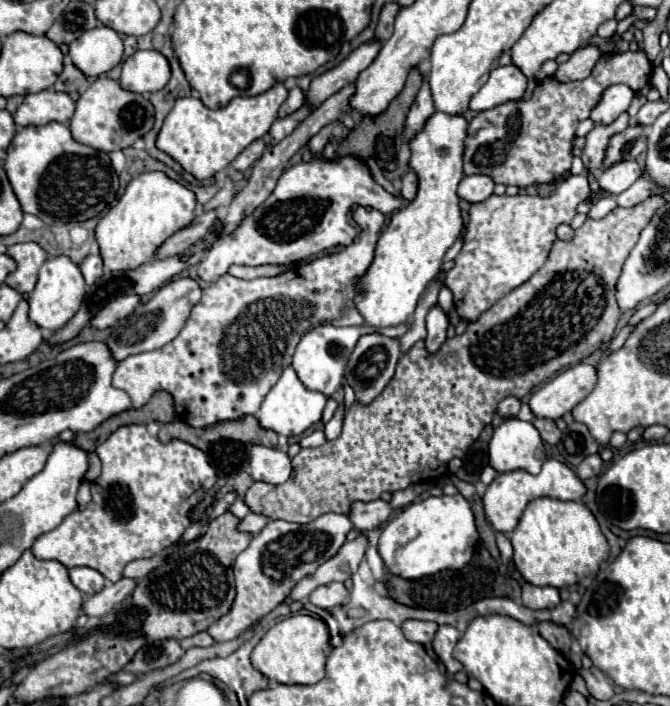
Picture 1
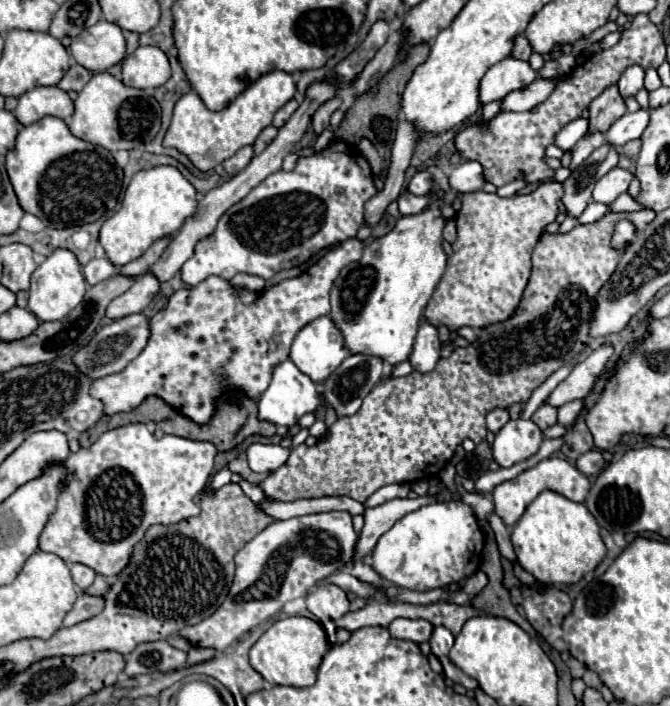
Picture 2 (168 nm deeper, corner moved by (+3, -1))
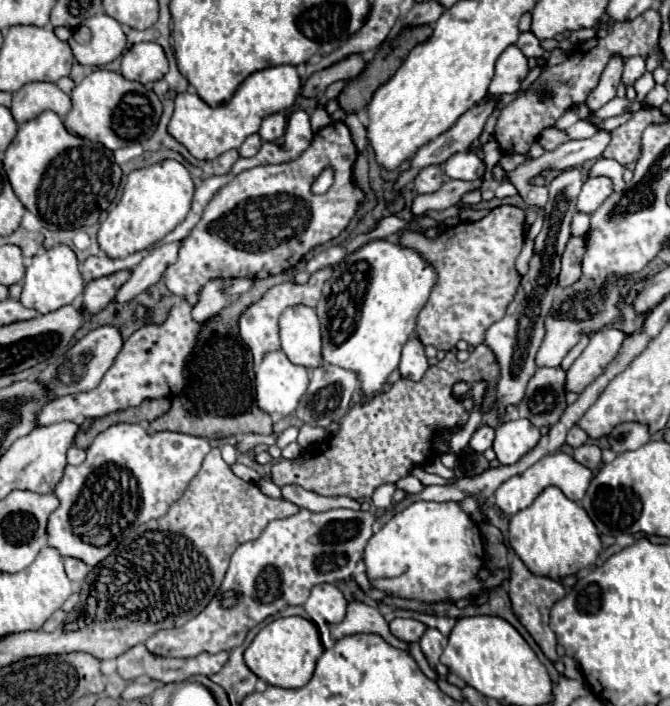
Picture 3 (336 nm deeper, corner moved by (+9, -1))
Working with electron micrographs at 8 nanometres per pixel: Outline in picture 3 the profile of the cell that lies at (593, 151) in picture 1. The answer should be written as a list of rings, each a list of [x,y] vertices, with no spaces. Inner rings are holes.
[[[614,56],[614,58],[608,62],[606,70],[602,72],[602,78],[600,78],[598,86],[596,86],[596,88],[590,92],[590,96],[586,98],[586,106],[588,106],[590,110],[602,108],[602,104],[610,102],[610,100],[616,96],[616,88],[618,88],[620,78],[622,78],[622,68],[624,68],[624,62],[622,62],[622,58],[618,58],[618,56]]]

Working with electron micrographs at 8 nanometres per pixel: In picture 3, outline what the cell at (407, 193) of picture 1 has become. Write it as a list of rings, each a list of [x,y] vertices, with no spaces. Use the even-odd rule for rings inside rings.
[[[426,166],[418,172],[418,176],[414,178],[414,190],[418,194],[426,194],[426,192],[436,192],[442,186],[442,174],[438,166]]]

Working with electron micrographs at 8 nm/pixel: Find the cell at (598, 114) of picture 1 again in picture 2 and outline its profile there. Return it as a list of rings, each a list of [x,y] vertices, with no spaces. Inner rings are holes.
[[[638,64],[626,68],[626,72],[618,80],[618,88],[624,98],[636,96],[636,92],[644,88],[644,68],[640,68]]]

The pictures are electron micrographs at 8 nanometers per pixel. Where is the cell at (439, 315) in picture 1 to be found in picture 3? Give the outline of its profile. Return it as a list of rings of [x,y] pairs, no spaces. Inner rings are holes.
[[[412,336],[402,350],[400,358],[400,372],[408,380],[420,380],[428,368],[428,358],[424,354],[424,344],[418,336]]]

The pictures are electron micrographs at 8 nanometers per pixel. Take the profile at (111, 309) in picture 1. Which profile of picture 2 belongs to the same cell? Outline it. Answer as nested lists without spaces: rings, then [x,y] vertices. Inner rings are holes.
[[[148,272],[140,276],[124,294],[120,294],[108,304],[106,316],[116,320],[116,318],[142,312],[152,302],[152,298],[158,294],[158,290],[160,290],[160,280]]]

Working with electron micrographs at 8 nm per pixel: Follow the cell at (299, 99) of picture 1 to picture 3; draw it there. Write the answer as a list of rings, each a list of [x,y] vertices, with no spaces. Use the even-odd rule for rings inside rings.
[[[278,112],[278,114],[270,114],[262,120],[262,128],[260,128],[260,136],[262,140],[278,140],[284,136],[284,130],[286,130],[286,124],[288,124],[288,118],[286,114]]]

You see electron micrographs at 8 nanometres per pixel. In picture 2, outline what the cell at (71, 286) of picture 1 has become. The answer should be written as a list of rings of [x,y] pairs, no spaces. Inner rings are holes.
[[[58,248],[32,274],[28,310],[32,310],[40,320],[62,320],[72,308],[80,304],[84,292],[86,292],[86,280],[82,276],[76,256],[66,248]]]

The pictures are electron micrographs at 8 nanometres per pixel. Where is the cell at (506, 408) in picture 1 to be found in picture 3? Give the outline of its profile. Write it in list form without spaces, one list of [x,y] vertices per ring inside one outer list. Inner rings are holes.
[[[480,426],[480,428],[474,432],[472,440],[470,440],[470,448],[476,450],[476,452],[484,452],[484,450],[488,450],[488,448],[492,446],[492,440],[494,440],[494,428],[490,428],[490,426]]]

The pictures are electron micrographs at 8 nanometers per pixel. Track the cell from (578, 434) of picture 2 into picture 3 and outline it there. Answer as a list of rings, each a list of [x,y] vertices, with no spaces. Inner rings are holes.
[[[572,426],[572,428],[568,430],[568,436],[566,436],[566,444],[568,444],[568,446],[578,448],[578,446],[582,446],[582,444],[586,444],[586,442],[588,442],[588,434],[586,434],[580,426]]]

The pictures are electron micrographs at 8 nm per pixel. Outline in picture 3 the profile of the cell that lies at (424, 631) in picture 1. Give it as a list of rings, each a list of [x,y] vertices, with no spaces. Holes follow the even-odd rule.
[[[394,618],[390,622],[390,632],[398,638],[398,640],[404,640],[404,642],[418,642],[420,636],[424,634],[426,626],[418,620],[411,618]]]

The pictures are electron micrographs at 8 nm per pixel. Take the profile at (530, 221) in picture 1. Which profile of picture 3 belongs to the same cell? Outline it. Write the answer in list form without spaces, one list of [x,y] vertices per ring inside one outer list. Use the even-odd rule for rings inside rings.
[[[502,204],[494,208],[492,212],[488,212],[482,220],[462,222],[454,228],[444,230],[442,234],[438,234],[436,240],[428,240],[420,232],[404,232],[404,236],[400,238],[400,244],[406,244],[414,248],[416,252],[420,252],[438,272],[436,286],[432,286],[430,298],[426,306],[420,310],[418,324],[416,324],[416,336],[422,340],[424,346],[432,344],[438,350],[448,352],[456,346],[458,340],[466,340],[472,346],[478,346],[484,342],[482,336],[486,328],[490,328],[490,324],[498,322],[506,314],[508,304],[514,300],[520,288],[522,278],[516,272],[514,264],[524,244],[524,220],[526,220],[526,212],[522,208]]]

